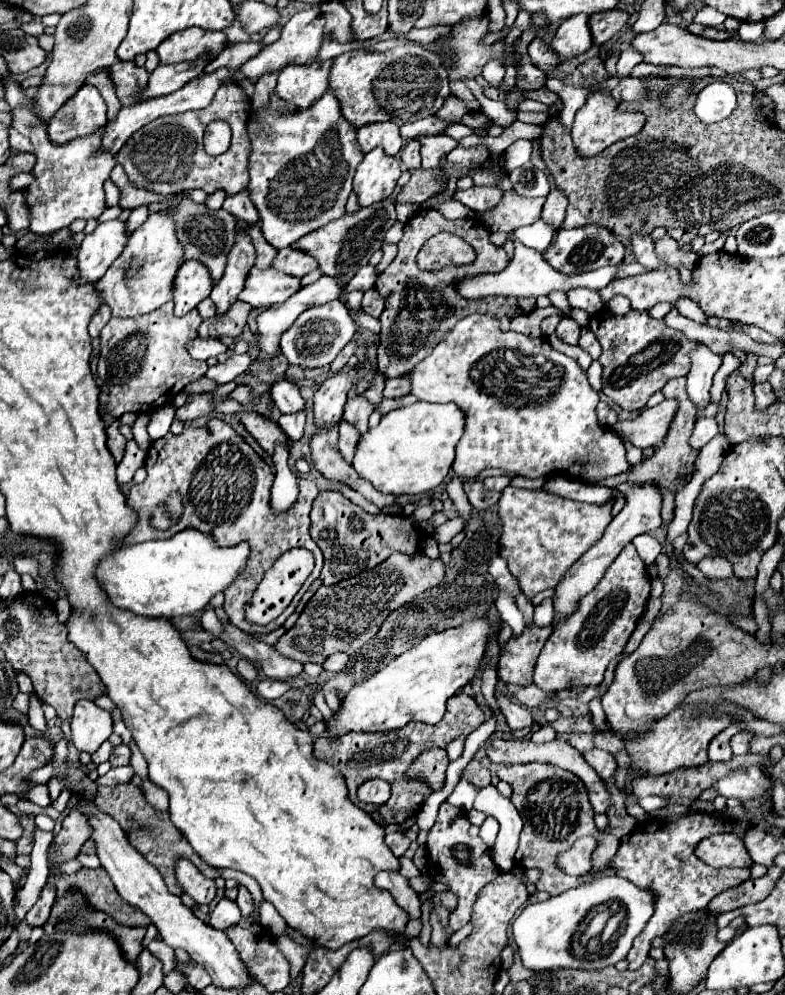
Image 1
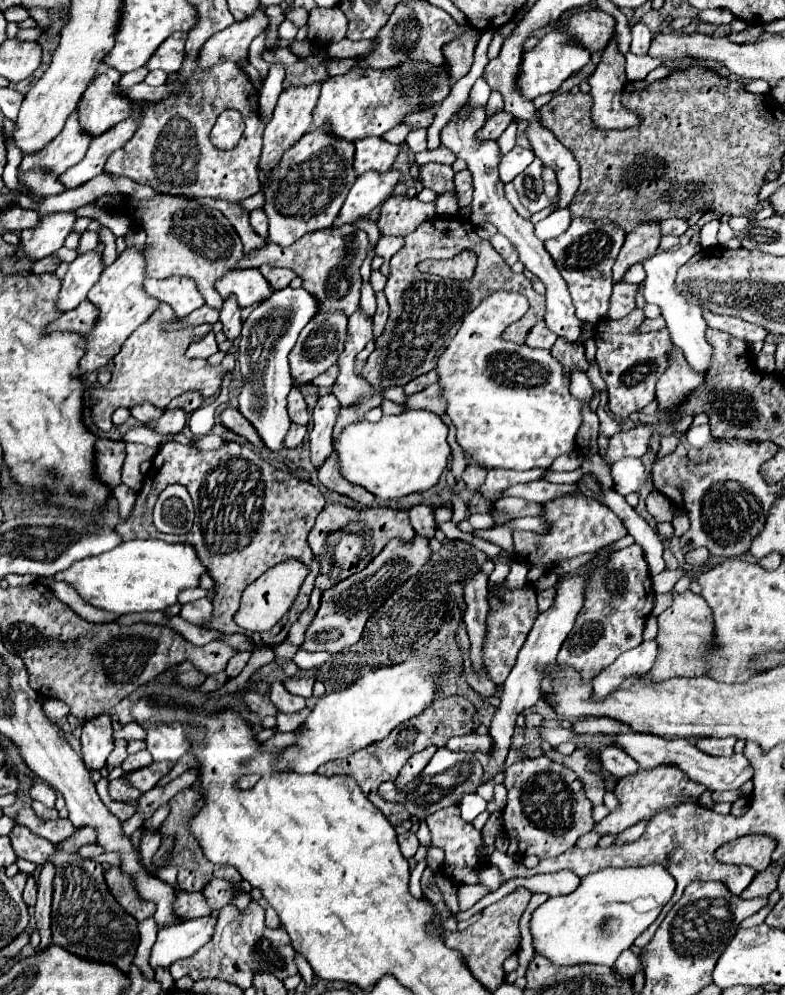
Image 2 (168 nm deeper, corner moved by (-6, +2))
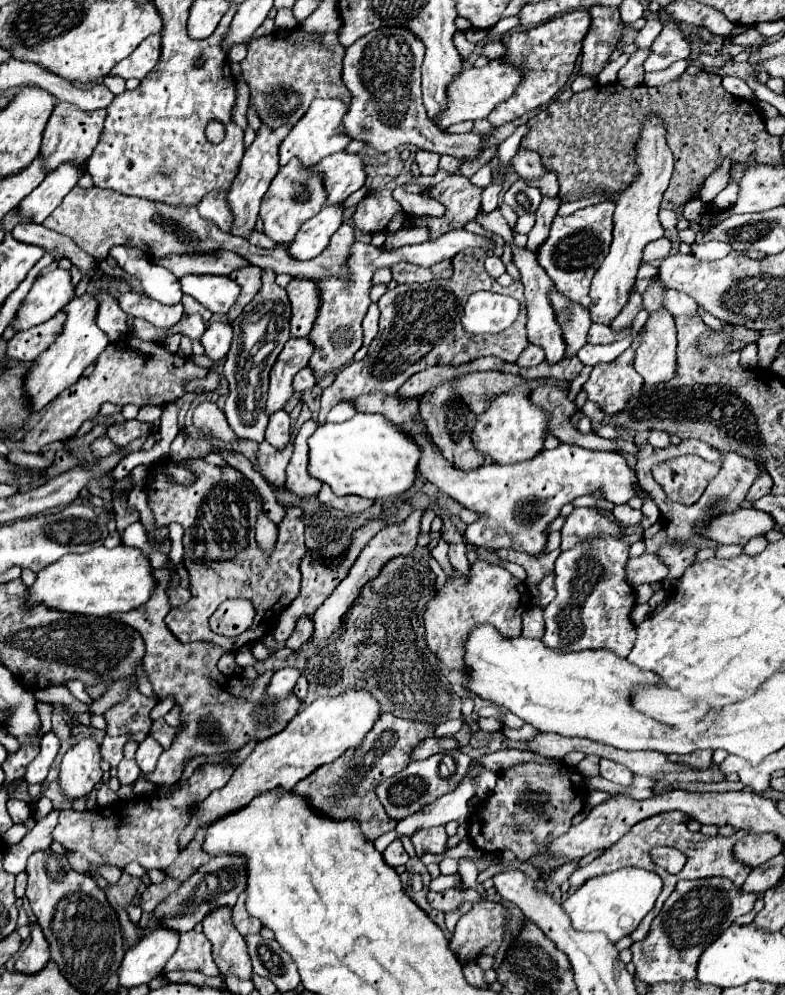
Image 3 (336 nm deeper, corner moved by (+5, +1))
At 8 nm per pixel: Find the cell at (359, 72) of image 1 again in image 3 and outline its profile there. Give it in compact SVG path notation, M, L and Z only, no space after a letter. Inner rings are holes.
M316 99L312 101L306 115L292 127L292 131L286 135L286 139L280 143L280 167L284 167L292 157L300 159L300 165L312 167L324 157L342 151L350 139L346 135L336 133L342 117L346 115L346 105L340 99Z

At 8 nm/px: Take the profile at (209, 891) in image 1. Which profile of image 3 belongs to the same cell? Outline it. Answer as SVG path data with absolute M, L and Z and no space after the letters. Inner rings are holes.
M222 907L204 919L204 935L212 943L212 957L222 975L232 971L240 979L252 977L252 965L244 937L232 925L230 909Z

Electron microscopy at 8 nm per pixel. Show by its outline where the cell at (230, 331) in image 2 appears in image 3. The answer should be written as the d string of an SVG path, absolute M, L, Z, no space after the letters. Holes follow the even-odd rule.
M212 323L206 333L202 335L202 345L206 357L212 361L220 361L228 355L232 343L232 327L230 323Z

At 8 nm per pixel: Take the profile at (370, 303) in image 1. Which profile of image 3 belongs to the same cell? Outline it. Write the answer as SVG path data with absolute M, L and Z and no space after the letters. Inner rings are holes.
M372 303L370 309L368 309L368 313L366 313L366 317L364 317L364 323L362 323L362 327L364 327L364 345L366 347L372 343L372 339L378 333L378 317L380 317L378 305Z

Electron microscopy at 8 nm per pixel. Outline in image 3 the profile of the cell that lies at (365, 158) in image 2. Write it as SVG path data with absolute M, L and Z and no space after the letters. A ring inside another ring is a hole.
M346 151L334 153L332 157L324 157L324 161L320 161L312 171L320 175L320 179L324 181L324 191L326 191L324 205L342 203L348 195L358 191L366 181L362 157Z

